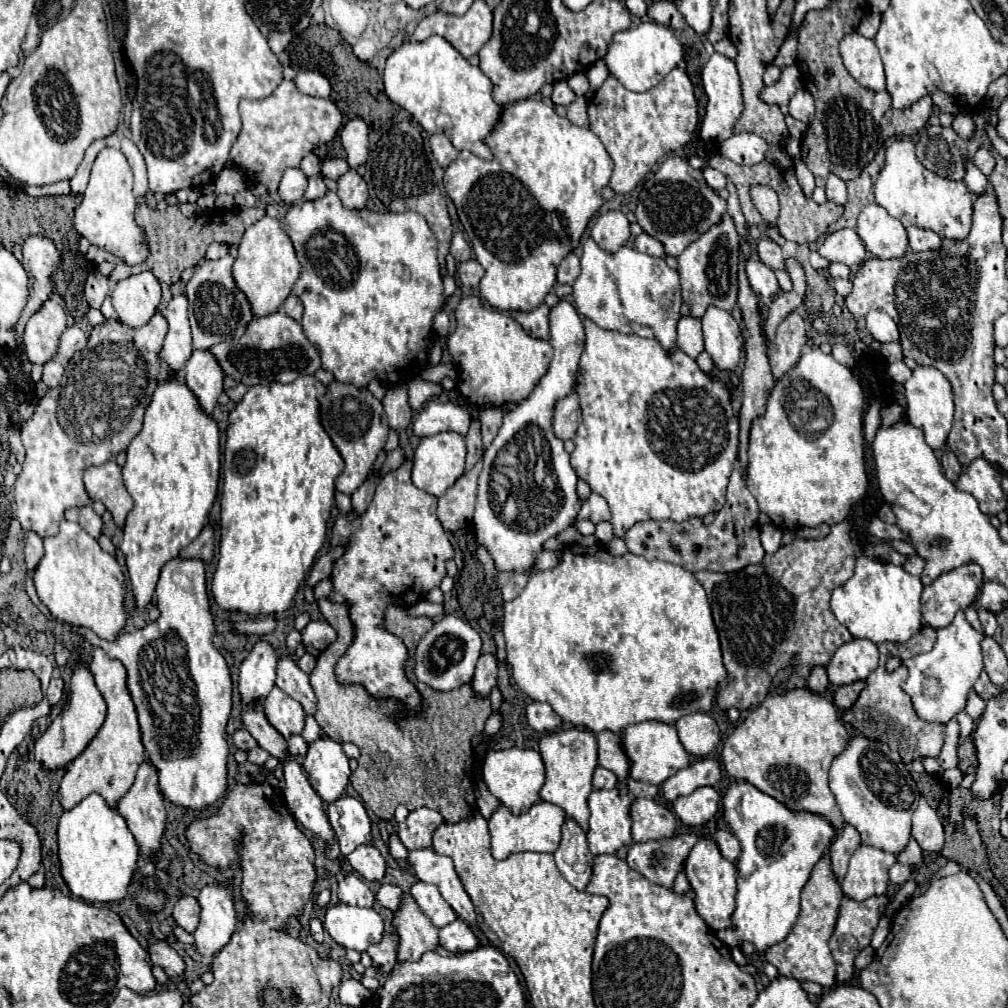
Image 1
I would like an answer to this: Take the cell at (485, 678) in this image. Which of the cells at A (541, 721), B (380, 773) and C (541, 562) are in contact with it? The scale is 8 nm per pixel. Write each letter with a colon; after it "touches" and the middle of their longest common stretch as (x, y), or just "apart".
A: apart
B: touches (475, 694)
C: apart

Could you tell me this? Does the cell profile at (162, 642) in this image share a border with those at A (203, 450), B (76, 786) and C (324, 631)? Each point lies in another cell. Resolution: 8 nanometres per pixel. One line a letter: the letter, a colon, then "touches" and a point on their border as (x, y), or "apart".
A: touches (159, 576)
B: touches (128, 694)
C: apart

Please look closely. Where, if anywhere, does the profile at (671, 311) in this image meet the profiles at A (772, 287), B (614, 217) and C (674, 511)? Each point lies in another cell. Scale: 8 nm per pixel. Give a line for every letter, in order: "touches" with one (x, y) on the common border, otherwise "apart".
A: apart
B: touches (604, 249)
C: touches (629, 334)

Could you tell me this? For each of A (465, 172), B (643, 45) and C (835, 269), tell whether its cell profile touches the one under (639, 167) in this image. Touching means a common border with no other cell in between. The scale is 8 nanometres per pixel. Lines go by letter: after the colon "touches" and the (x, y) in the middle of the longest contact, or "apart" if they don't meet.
A: touches (606, 151)
B: touches (644, 91)
C: apart

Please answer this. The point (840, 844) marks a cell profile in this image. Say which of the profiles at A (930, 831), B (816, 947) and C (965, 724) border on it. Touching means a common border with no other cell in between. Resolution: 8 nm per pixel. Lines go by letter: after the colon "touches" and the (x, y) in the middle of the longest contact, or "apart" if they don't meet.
A: apart
B: touches (831, 866)
C: apart

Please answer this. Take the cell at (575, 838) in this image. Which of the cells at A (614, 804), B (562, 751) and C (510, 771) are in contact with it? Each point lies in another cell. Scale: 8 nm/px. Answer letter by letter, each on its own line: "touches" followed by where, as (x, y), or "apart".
A: touches (587, 845)
B: touches (577, 823)
C: apart

